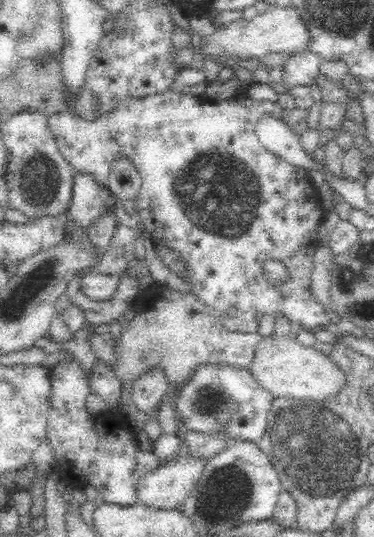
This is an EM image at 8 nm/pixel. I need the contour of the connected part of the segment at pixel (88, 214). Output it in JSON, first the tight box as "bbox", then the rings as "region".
{"bbox":[62,172,107,229],"region":[[[76,172],[72,205],[62,220],[68,220],[69,223],[72,220],[77,220],[86,229],[90,222],[98,217],[104,209],[105,197],[107,197],[105,187],[97,188],[89,176]]]}

